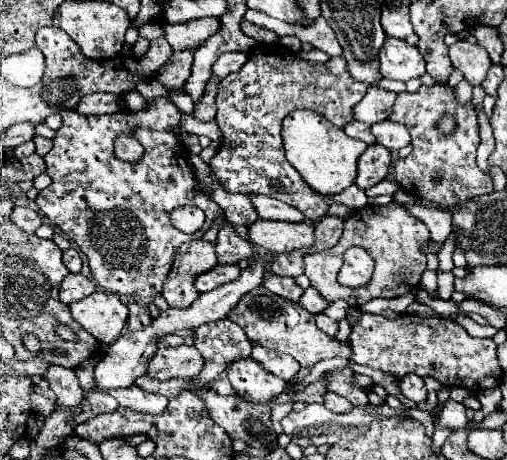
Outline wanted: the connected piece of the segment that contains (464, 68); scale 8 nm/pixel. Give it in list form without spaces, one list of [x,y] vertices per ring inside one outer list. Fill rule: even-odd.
[[[459,40],[457,44],[449,46],[449,60],[453,68],[457,68],[471,86],[479,86],[491,66],[489,54],[481,46],[469,44],[465,40]]]

